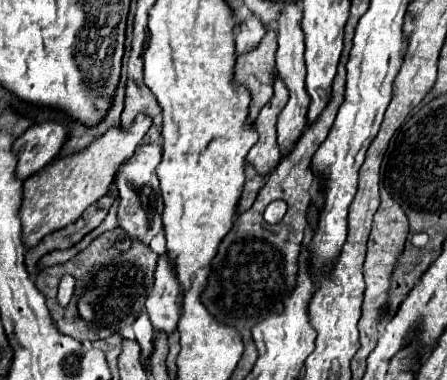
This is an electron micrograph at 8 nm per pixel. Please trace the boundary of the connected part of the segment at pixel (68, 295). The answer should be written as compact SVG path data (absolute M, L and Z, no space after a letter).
M62 276L60 280L60 290L58 290L58 302L62 306L66 306L70 300L72 300L72 294L74 294L74 278L72 276Z

